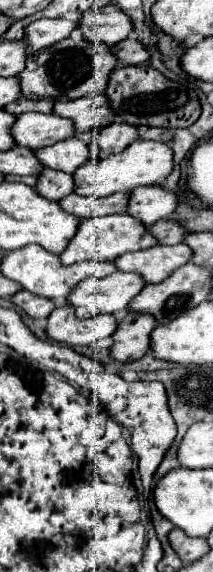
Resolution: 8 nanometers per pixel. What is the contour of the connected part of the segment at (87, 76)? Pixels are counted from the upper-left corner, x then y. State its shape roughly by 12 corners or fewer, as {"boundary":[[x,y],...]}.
{"boundary":[[68,37],[32,53],[18,77],[26,99],[102,93],[110,45]]}

